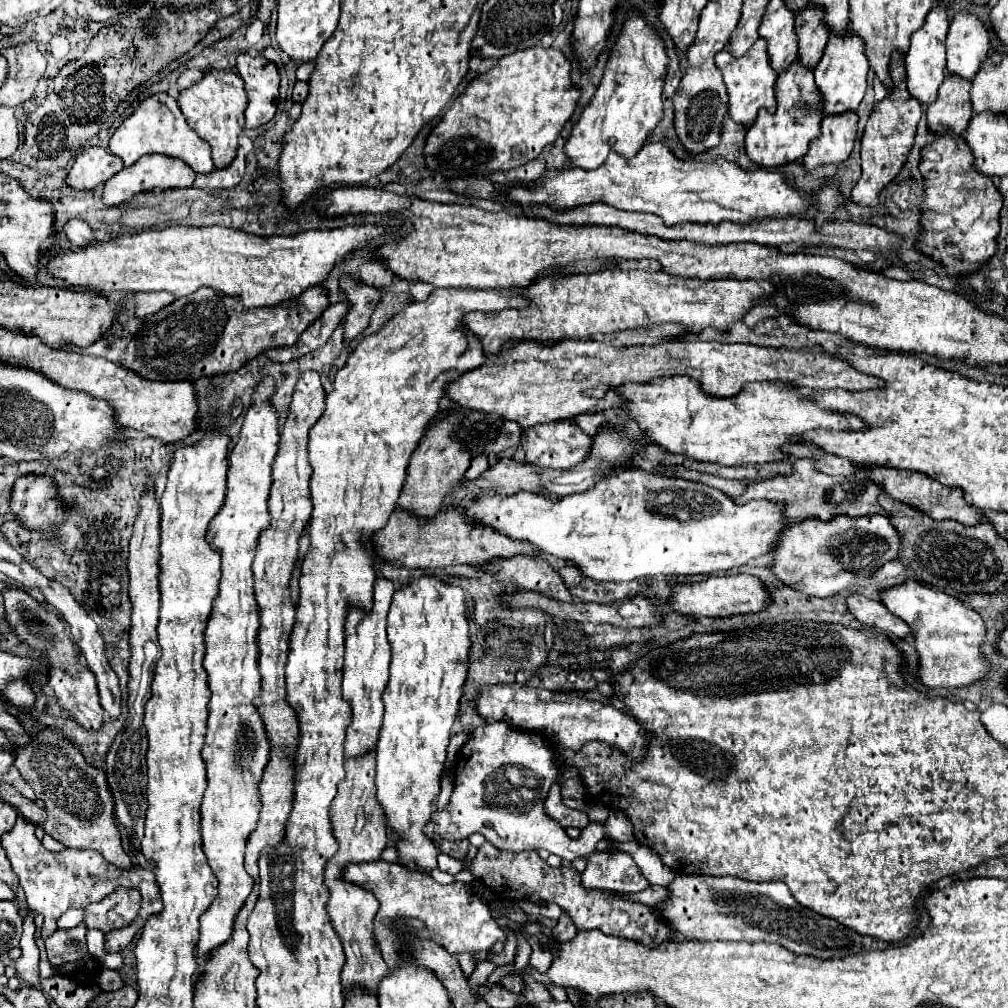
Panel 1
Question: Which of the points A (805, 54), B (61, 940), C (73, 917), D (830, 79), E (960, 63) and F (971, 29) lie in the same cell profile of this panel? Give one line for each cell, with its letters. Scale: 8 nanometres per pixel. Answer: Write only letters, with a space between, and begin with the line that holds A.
A
B
C
D
E F

